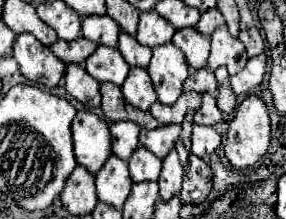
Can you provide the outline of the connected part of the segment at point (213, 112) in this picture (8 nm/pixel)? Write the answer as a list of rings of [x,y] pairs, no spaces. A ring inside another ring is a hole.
[[[203,94],[203,104],[195,112],[195,124],[205,124],[205,126],[215,126],[223,122],[223,112],[215,104],[213,94]]]

